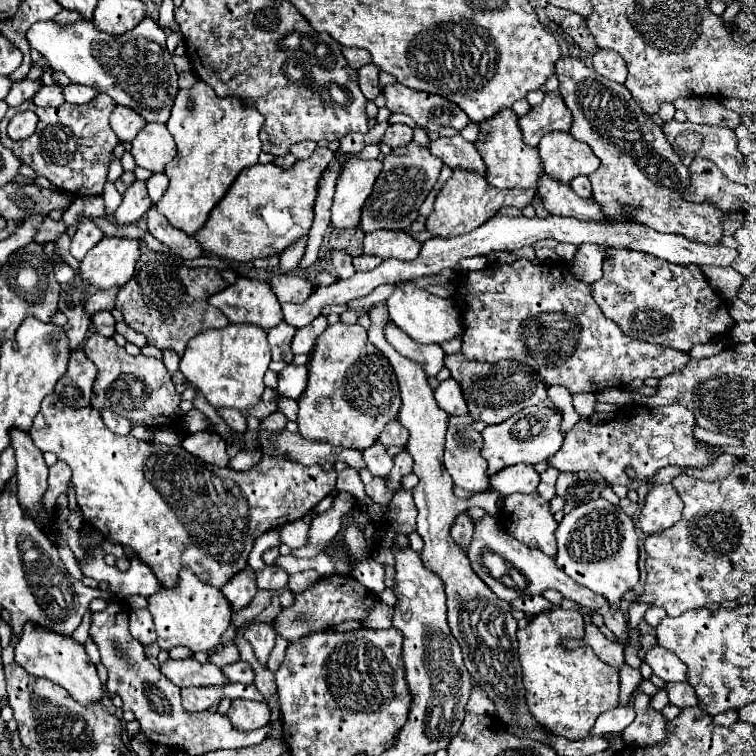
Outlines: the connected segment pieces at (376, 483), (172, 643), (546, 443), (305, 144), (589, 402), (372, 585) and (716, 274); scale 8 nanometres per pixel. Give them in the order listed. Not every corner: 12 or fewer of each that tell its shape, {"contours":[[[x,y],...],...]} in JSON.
{"contours":[[[383,479],[365,485],[365,493],[379,505],[389,505]],[[191,569],[149,599],[161,649],[211,651],[231,621]],[[525,407],[481,431],[487,473],[555,455],[561,415]],[[301,141],[291,147],[291,155],[307,159],[315,147],[315,141]],[[595,393],[573,395],[573,407],[589,419],[595,407]],[[373,557],[353,569],[353,577],[373,595],[385,589],[385,569]],[[701,265],[719,295],[737,297],[743,277],[733,267]]]}

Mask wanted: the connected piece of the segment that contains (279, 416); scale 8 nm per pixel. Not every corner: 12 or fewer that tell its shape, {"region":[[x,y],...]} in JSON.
{"region":[[275,411],[261,421],[263,431],[285,429],[287,417]]}

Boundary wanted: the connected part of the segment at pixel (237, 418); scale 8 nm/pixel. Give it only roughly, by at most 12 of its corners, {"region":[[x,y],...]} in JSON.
{"region":[[217,409],[219,417],[235,431],[245,431],[245,421],[241,411]]}

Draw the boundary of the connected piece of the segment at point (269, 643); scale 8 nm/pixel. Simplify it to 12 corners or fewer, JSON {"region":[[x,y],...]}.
{"region":[[255,621],[245,629],[245,639],[261,665],[267,665],[275,645],[271,623]]}

